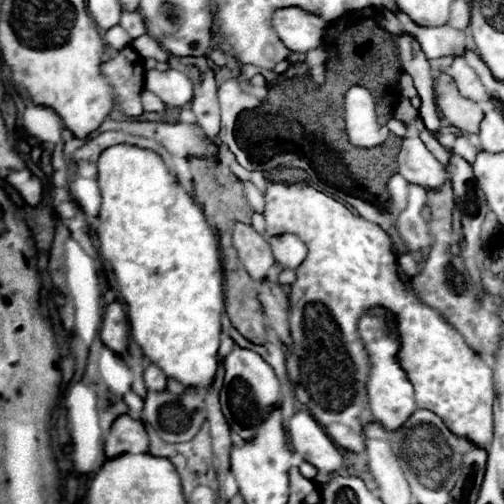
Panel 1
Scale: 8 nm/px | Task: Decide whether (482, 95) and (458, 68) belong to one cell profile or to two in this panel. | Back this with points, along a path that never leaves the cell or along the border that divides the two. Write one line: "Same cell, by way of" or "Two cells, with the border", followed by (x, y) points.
Same cell, by way of (470, 88)

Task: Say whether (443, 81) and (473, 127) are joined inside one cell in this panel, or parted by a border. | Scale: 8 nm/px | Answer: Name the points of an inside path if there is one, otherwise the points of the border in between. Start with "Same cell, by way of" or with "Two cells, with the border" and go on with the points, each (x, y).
Same cell, by way of (454, 104)

